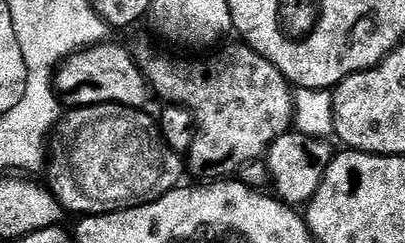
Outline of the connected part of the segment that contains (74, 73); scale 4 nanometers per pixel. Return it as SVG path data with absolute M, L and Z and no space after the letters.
M104 41L76 52L59 64L53 82L64 108L92 107L106 103L134 109L146 108L149 88L136 56L111 42Z

